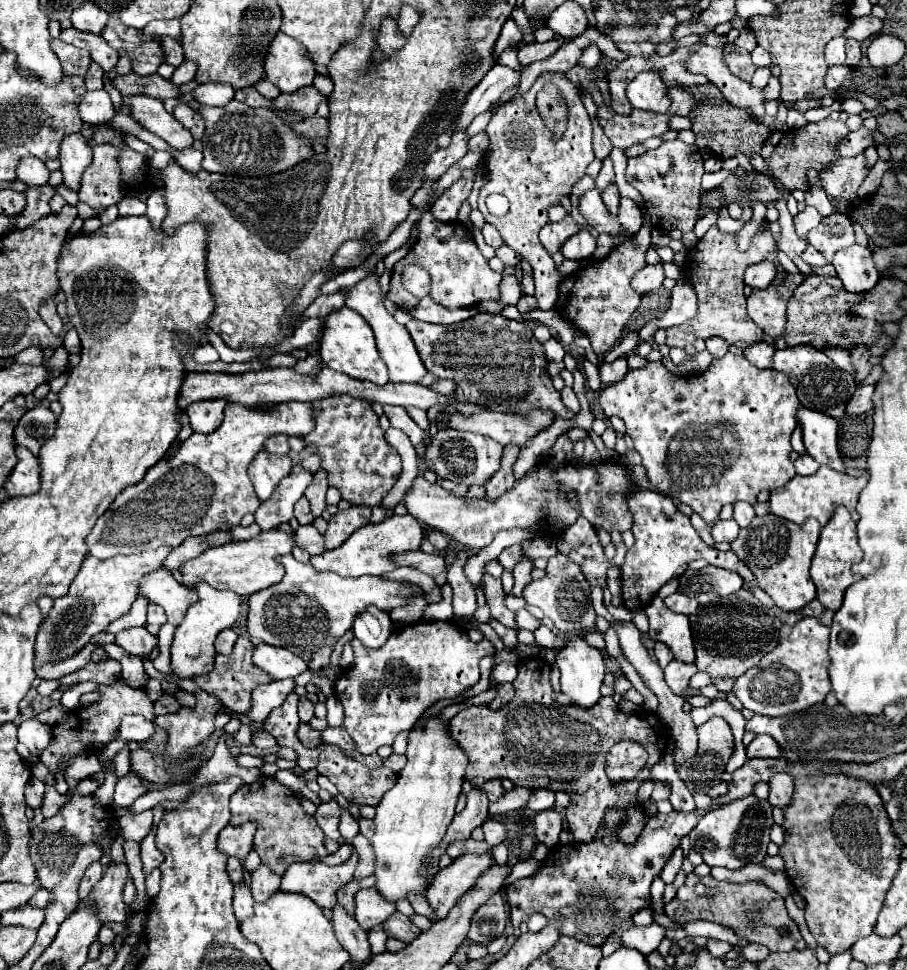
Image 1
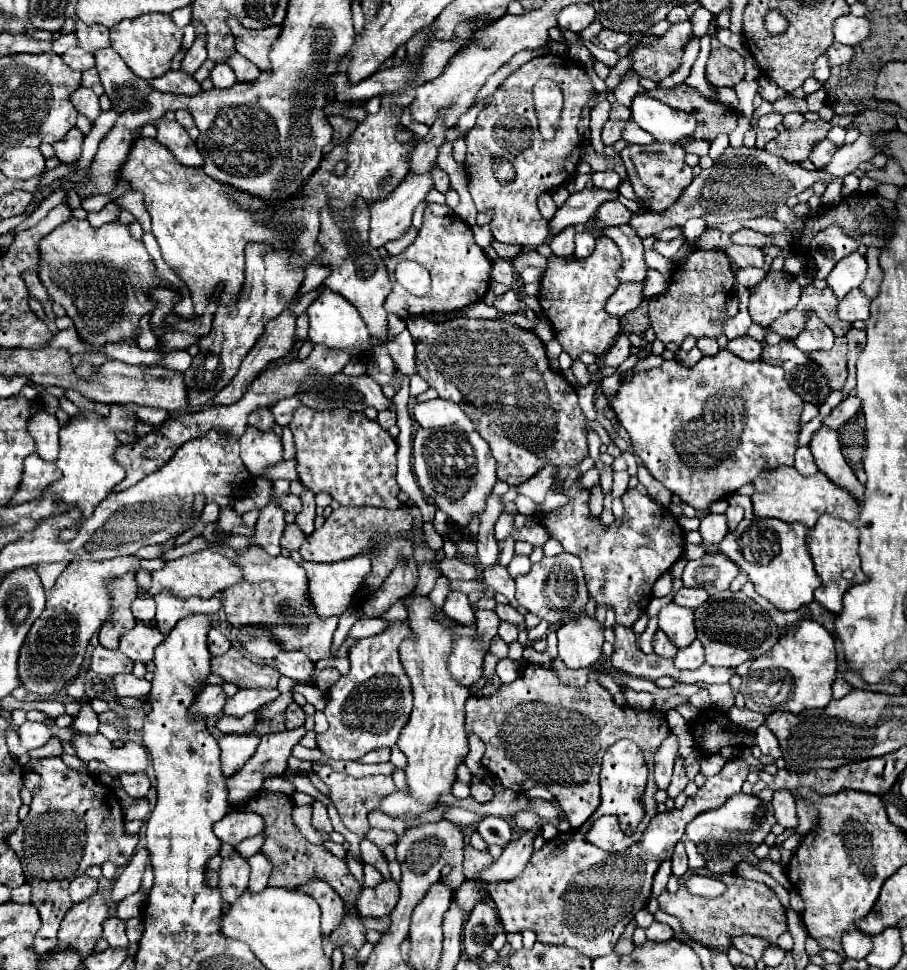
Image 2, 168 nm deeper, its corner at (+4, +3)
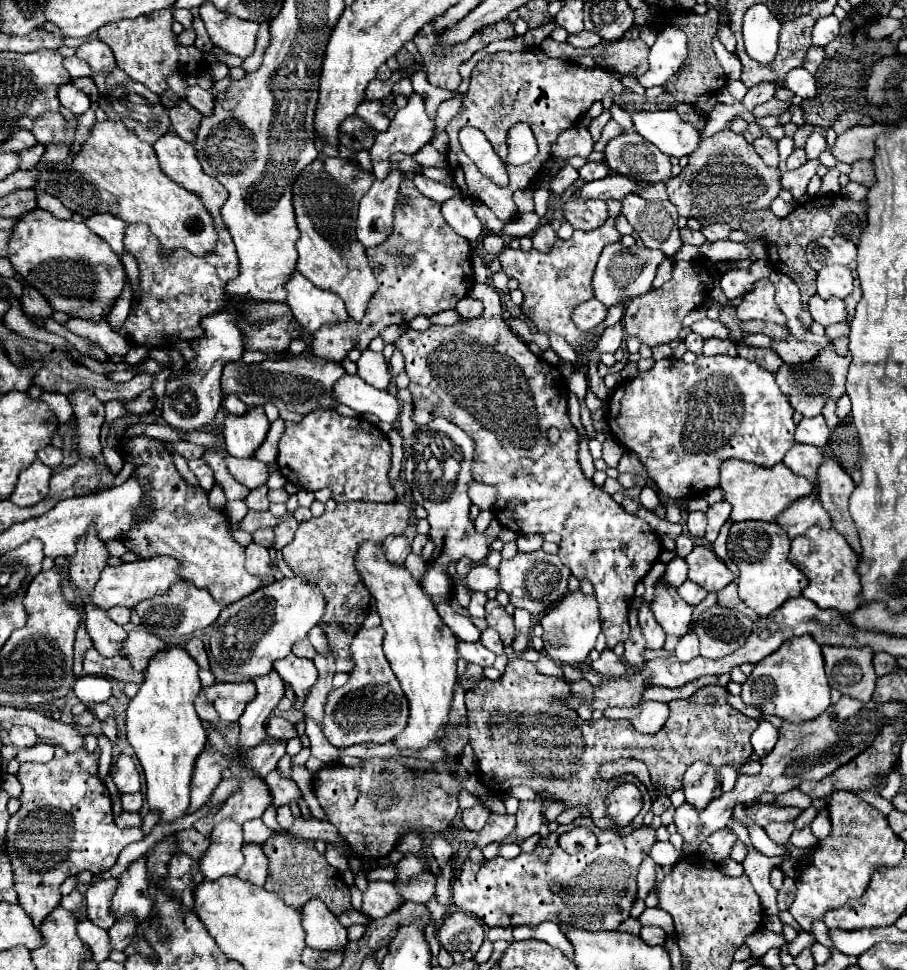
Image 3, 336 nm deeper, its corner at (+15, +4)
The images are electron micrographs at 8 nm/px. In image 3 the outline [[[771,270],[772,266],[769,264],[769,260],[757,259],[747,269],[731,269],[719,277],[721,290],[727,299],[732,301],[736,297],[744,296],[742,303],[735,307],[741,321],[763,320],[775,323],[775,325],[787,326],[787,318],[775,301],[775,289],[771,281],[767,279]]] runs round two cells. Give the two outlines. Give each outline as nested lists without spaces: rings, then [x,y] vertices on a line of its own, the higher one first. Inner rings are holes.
[[[757,259],[747,269],[731,269],[721,274],[721,290],[730,301],[745,296],[755,288],[756,282],[768,277],[772,270],[769,260]]]
[[[767,278],[756,282],[755,288],[744,296],[742,303],[735,307],[735,310],[741,321],[763,320],[775,323],[775,325],[787,326],[787,318],[775,301],[775,289]]]

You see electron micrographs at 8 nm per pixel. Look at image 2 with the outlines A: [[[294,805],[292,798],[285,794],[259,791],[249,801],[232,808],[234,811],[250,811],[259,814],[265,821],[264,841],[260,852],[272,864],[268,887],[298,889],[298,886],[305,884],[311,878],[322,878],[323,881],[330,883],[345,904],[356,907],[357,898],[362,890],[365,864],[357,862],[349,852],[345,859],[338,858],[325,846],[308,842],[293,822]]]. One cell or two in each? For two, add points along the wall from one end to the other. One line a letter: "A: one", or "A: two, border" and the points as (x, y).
A: two, border (345, 859), (346, 867), (361, 884)

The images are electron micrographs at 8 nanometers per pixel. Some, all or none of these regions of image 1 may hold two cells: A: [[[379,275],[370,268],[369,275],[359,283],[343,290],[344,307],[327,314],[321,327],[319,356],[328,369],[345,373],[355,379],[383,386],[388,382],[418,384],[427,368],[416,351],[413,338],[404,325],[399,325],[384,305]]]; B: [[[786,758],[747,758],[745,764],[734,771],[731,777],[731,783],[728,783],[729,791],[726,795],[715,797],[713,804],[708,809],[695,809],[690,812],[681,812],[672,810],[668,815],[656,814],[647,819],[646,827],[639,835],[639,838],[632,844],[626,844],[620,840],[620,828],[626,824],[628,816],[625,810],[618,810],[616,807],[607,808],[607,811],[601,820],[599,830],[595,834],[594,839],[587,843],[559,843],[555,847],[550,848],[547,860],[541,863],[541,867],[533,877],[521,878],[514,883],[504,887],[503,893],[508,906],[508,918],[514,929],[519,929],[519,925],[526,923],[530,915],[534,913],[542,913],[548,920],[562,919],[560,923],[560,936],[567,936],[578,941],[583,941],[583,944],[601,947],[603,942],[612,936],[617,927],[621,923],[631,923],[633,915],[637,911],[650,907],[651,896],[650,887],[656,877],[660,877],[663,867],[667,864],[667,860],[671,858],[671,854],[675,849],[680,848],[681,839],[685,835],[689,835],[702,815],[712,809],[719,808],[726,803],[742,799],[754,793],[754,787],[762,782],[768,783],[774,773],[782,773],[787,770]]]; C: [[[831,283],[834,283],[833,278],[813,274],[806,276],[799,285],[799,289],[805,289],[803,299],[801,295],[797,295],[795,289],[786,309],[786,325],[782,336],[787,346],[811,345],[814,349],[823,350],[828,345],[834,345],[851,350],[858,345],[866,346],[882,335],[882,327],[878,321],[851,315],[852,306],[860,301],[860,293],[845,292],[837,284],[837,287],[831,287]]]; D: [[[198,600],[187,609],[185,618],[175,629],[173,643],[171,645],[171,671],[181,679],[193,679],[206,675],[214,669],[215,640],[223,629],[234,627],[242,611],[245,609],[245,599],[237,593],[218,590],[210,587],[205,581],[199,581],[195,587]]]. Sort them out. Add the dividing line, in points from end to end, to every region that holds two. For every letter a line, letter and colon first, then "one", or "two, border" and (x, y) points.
A: two, border (344, 306), (358, 312), (372, 330), (375, 346), (386, 366), (389, 381)
B: one
C: one
D: one

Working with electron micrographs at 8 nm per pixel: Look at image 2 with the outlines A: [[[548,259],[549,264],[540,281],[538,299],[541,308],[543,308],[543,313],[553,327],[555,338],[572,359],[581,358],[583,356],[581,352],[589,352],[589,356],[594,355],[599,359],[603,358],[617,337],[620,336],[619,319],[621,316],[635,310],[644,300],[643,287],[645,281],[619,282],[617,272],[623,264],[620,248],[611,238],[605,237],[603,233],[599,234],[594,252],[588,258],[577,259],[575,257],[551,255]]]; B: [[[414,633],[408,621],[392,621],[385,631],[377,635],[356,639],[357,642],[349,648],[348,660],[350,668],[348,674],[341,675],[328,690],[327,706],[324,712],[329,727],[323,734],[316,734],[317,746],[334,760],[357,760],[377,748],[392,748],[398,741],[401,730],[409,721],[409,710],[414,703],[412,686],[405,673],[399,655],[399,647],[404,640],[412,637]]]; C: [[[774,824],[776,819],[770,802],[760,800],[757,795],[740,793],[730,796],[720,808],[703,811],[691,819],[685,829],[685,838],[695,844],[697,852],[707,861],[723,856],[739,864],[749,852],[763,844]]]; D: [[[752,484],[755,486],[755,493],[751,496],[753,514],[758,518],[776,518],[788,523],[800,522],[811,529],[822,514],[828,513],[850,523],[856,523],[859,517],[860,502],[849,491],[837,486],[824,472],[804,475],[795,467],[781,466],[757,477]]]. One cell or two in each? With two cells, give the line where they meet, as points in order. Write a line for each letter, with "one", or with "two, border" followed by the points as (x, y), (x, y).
A: two, border (619, 282), (616, 290), (606, 300), (605, 304), (605, 309), (618, 319)
B: one
C: one
D: one

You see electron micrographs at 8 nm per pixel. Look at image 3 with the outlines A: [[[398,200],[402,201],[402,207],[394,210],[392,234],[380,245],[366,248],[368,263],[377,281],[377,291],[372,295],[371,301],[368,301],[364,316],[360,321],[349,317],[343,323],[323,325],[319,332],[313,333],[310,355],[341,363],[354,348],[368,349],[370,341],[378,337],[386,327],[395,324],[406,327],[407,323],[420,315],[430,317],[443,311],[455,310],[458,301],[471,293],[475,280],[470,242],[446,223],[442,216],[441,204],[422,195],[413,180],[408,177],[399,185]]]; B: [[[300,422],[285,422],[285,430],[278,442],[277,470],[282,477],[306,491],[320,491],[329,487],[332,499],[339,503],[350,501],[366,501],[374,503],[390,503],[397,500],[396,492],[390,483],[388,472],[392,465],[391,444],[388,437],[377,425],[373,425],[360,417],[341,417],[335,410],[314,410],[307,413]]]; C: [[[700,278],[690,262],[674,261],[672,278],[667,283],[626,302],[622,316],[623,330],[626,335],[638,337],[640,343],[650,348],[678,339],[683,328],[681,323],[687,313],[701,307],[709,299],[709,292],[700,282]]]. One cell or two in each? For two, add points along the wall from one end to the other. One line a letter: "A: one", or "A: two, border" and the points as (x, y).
A: one
B: one
C: one

